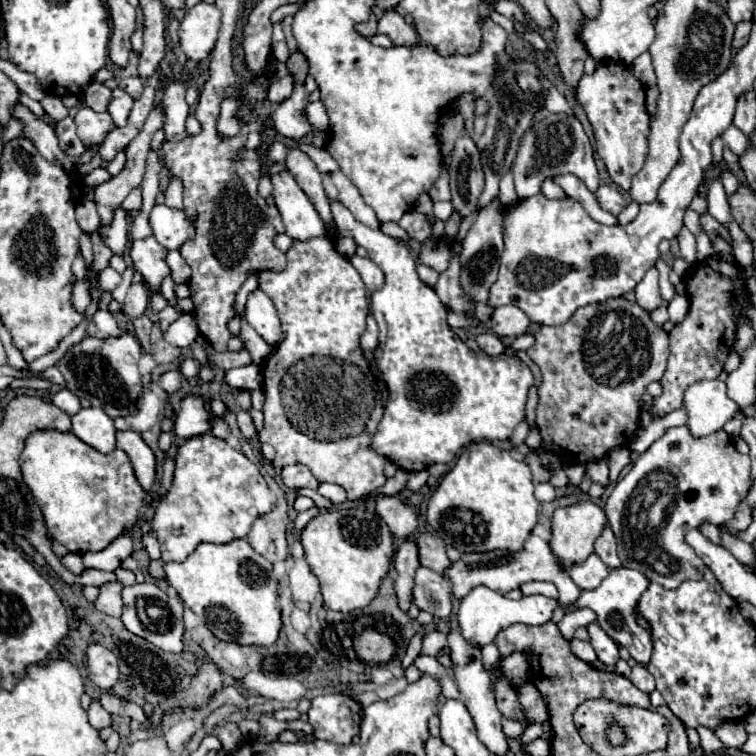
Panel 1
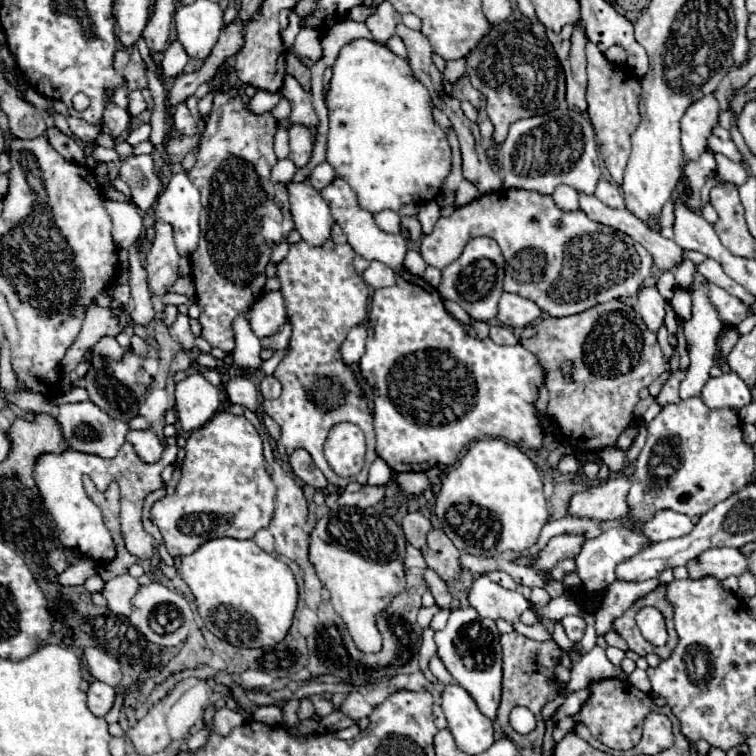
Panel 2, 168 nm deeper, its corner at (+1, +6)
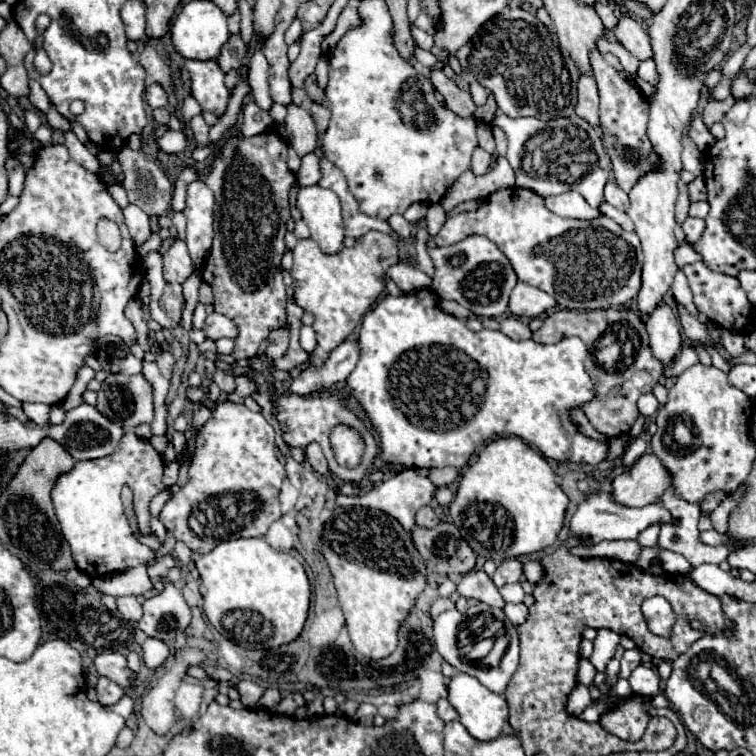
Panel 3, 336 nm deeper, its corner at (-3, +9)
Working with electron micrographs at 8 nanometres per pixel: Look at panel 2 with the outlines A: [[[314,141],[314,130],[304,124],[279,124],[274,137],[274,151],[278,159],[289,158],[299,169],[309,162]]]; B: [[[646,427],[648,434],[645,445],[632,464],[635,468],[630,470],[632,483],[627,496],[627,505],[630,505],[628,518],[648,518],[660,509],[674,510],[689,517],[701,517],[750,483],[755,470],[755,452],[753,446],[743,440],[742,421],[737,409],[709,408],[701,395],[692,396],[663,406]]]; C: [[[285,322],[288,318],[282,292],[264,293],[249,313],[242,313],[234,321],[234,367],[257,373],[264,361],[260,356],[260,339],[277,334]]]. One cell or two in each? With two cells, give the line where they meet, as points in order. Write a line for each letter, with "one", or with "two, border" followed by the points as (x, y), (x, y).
A: two, border (288, 125), (288, 141), (288, 157)
B: one
C: two, border (249, 313), (249, 325), (252, 332), (259, 339)

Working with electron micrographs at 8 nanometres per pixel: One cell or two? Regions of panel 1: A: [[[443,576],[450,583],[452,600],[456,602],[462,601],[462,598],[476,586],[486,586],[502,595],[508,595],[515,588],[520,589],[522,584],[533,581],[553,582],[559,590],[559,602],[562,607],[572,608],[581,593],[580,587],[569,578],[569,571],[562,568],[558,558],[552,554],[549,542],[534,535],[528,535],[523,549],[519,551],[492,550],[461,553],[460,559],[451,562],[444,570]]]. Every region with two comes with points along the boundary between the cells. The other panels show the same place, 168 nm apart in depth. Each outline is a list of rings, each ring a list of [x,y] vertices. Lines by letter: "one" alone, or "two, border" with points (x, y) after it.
A: one

